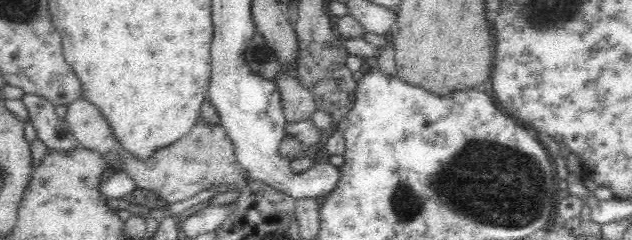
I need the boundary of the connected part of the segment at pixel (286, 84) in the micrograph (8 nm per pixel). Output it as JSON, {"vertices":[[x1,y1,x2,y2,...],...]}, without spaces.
{"vertices":[[279,74,274,80,281,95,286,121,293,123,309,119,316,111,311,91,288,75]]}

